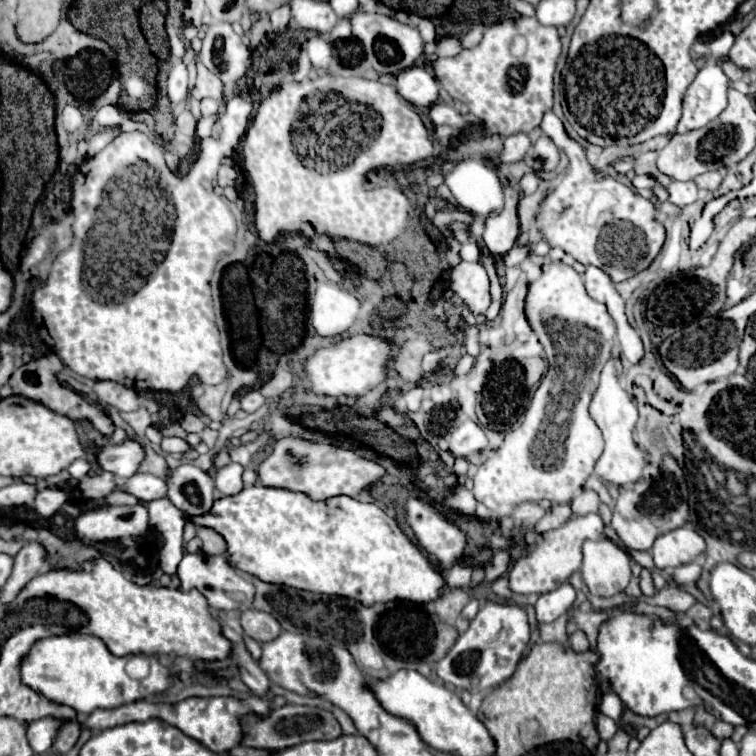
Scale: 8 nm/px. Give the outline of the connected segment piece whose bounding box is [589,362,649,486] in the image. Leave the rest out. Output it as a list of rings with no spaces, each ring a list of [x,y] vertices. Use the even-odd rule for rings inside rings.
[[[607,362],[607,366],[601,372],[601,382],[599,382],[597,392],[593,394],[589,412],[591,412],[593,420],[597,422],[597,426],[601,428],[603,438],[605,438],[605,450],[603,450],[603,454],[595,466],[595,474],[599,478],[603,478],[605,482],[615,484],[615,486],[639,482],[643,478],[643,468],[649,464],[649,456],[645,452],[639,452],[639,446],[633,442],[637,408],[635,408],[633,400],[629,398],[629,394],[621,388],[621,384],[615,376],[613,362]]]

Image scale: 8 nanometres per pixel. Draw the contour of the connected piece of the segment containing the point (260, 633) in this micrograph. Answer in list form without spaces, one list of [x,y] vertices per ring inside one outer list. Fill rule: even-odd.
[[[249,608],[241,614],[241,626],[245,636],[265,644],[269,640],[275,640],[281,634],[281,626],[279,622],[275,622],[275,618],[271,618],[271,614]]]

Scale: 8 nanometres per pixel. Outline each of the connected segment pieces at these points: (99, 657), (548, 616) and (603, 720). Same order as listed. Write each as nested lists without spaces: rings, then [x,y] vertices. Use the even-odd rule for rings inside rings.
[[[91,634],[53,636],[33,644],[21,666],[21,680],[51,702],[71,706],[77,714],[85,716],[95,712],[97,708],[119,708],[147,696],[155,696],[171,688],[177,680],[177,674],[169,666],[163,666],[157,656],[145,656],[145,660],[149,662],[149,674],[145,678],[131,678],[125,672],[125,664],[129,660],[131,656],[119,658],[111,654],[105,642]]]
[[[561,584],[559,588],[547,594],[541,594],[535,604],[537,622],[545,624],[545,622],[557,620],[561,614],[565,614],[571,608],[573,600],[575,600],[575,590],[571,584]]]
[[[599,712],[597,718],[595,718],[595,728],[597,728],[601,740],[611,740],[615,736],[615,732],[617,732],[617,722]]]

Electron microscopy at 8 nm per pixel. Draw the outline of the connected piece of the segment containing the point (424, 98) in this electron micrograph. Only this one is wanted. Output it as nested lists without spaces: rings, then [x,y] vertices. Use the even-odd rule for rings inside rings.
[[[413,66],[397,76],[397,92],[417,110],[427,110],[439,100],[439,84],[423,66]]]

